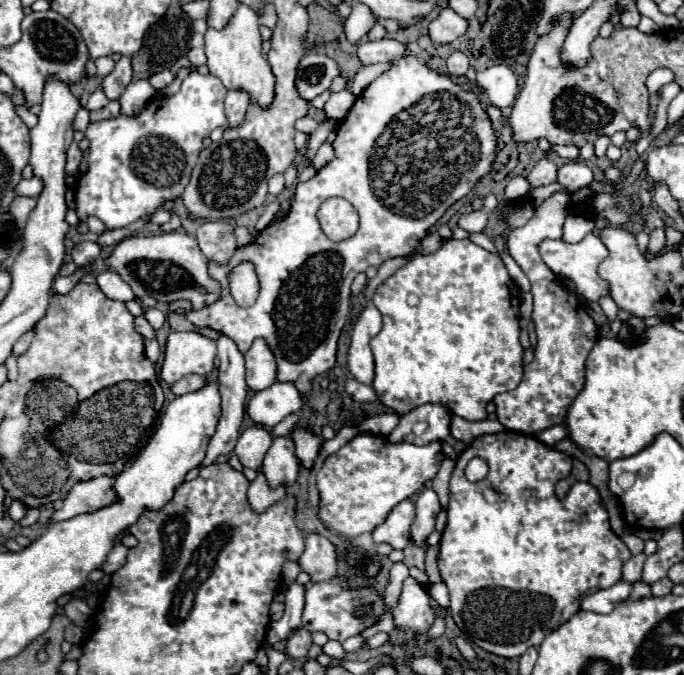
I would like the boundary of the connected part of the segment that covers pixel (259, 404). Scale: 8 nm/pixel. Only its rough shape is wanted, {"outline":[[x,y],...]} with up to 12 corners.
{"outline":[[276,381],[248,403],[256,425],[272,429],[310,407],[290,381]]}

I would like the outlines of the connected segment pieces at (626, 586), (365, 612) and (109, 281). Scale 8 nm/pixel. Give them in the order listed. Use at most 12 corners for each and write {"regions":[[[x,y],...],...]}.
{"regions":[[[618,581],[582,599],[584,611],[610,613],[630,597],[632,583]],[[308,585],[302,625],[342,643],[386,611],[374,587]],[[114,271],[96,275],[100,289],[118,301],[132,301],[136,295]]]}

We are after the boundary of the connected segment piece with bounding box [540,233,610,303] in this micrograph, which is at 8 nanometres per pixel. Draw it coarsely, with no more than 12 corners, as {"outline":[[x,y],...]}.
{"outline":[[590,233],[580,243],[540,243],[544,263],[576,285],[586,301],[610,295],[598,275],[606,245]]}

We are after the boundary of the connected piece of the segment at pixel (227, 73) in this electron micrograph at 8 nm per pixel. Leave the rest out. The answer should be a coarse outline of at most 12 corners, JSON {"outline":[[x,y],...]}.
{"outline":[[240,5],[206,31],[210,73],[266,107],[274,75],[258,15]]}

